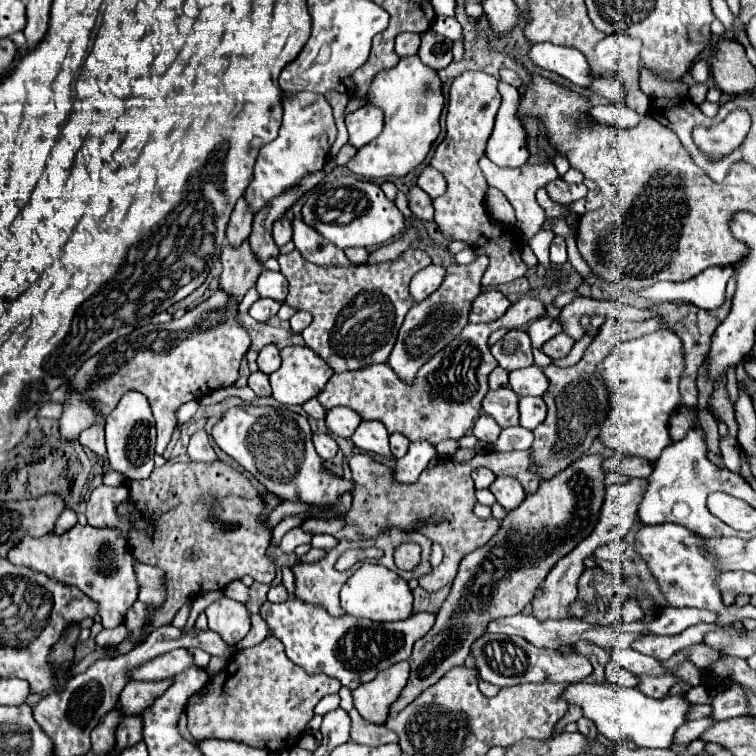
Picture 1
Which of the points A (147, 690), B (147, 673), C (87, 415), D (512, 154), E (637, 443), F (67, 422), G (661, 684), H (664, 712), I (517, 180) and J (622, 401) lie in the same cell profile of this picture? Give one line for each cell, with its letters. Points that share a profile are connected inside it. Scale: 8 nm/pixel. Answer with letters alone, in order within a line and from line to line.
A
B
C F
D
E J
G
H
I

